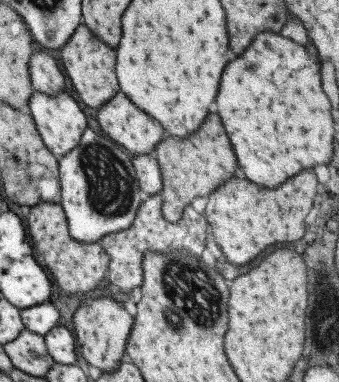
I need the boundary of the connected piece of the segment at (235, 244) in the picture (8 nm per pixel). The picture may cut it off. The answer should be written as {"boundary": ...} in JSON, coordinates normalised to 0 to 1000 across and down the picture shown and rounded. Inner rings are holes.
{"boundary":[[[917,442],[912,448],[882,448],[876,458],[853,463],[847,474],[835,474],[829,484],[817,484],[805,495],[764,490],[764,484],[729,474],[729,469],[699,469],[687,461],[640,487],[611,513],[605,555],[596,563],[608,584],[619,589],[622,610],[634,620],[634,636],[646,641],[664,678],[687,694],[717,694],[717,688],[740,683],[746,673],[758,673],[770,657],[782,657],[788,644],[829,636],[829,631],[876,631],[876,620],[894,615],[903,584],[903,579],[894,579],[894,568],[912,558],[935,495],[938,479],[929,458],[917,453]]]}

